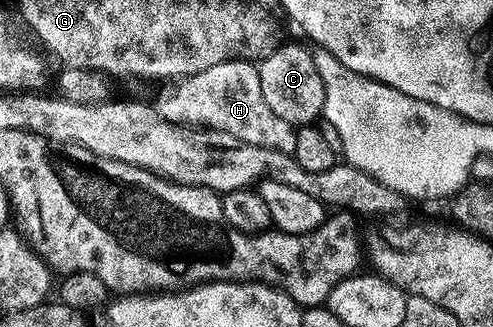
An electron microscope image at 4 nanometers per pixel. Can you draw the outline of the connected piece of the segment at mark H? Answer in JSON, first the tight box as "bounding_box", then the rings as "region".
{"bounding_box":[153,59,296,155],"region":[[[230,59],[228,63],[213,65],[213,69],[205,69],[201,73],[184,75],[178,81],[168,82],[159,91],[159,96],[153,99],[153,106],[157,114],[165,121],[186,123],[192,127],[211,127],[214,131],[229,133],[249,145],[261,145],[265,149],[277,149],[286,155],[295,153],[296,128],[289,125],[289,121],[281,121],[265,97],[261,94],[261,77],[259,68],[254,62],[245,59]]]}

